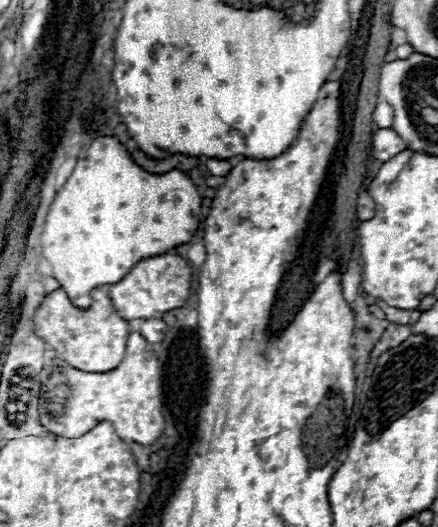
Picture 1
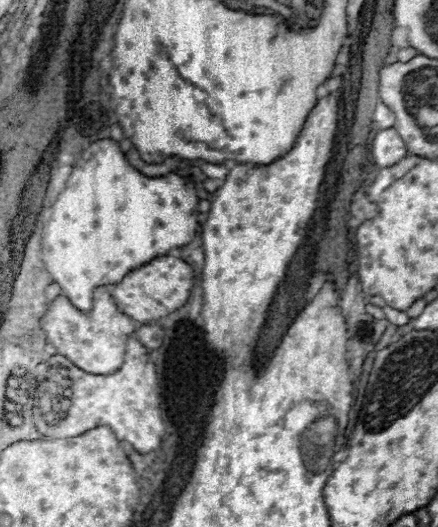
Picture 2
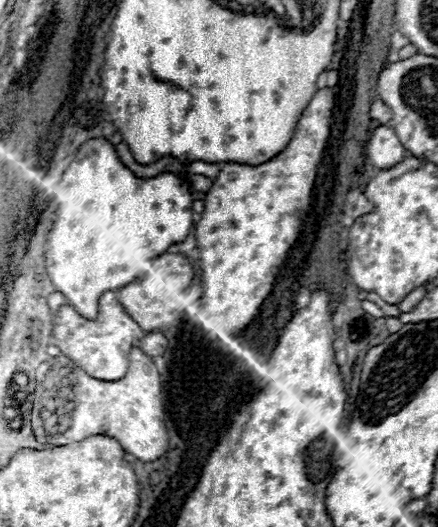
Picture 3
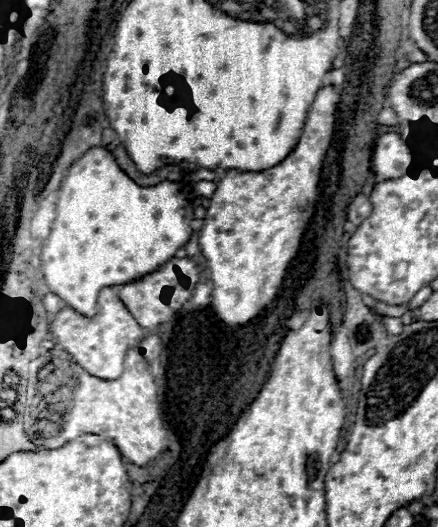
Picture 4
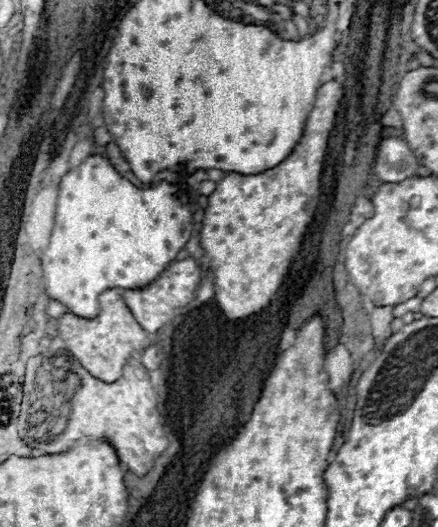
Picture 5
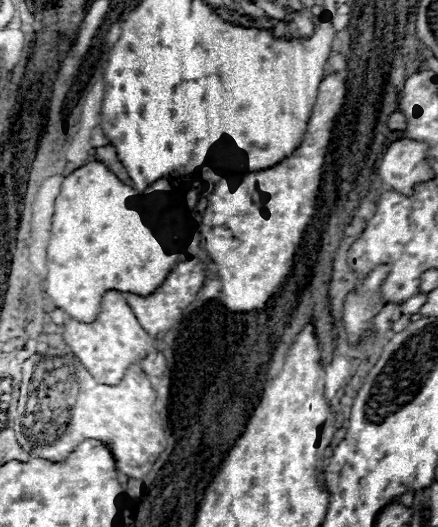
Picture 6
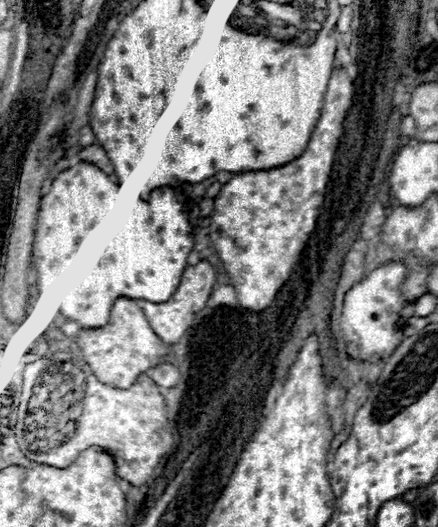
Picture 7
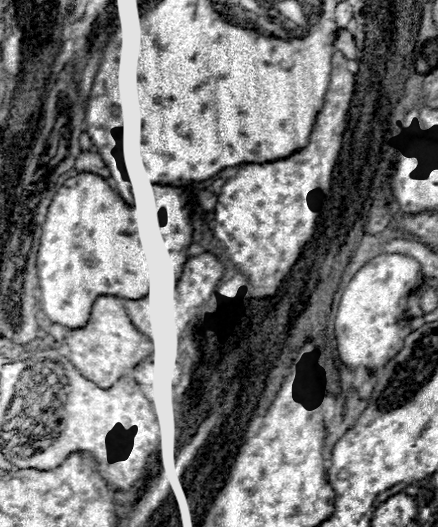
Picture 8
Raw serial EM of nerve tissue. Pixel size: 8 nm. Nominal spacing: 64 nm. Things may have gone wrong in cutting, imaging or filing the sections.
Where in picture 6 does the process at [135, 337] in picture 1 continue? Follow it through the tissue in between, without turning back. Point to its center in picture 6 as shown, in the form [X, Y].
[124, 416]

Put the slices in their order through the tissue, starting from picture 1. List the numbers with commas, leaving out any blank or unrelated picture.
1, 2, 3, 4, 5, 6, 7, 8

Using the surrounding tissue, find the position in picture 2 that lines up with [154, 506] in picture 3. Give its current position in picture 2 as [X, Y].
[150, 502]

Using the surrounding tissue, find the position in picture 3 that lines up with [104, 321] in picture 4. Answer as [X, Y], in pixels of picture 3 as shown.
[108, 325]

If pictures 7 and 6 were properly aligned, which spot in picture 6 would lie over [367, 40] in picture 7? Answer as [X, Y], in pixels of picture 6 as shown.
[362, 37]

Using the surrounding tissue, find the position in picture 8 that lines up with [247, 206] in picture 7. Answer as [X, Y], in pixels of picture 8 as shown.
[251, 201]

